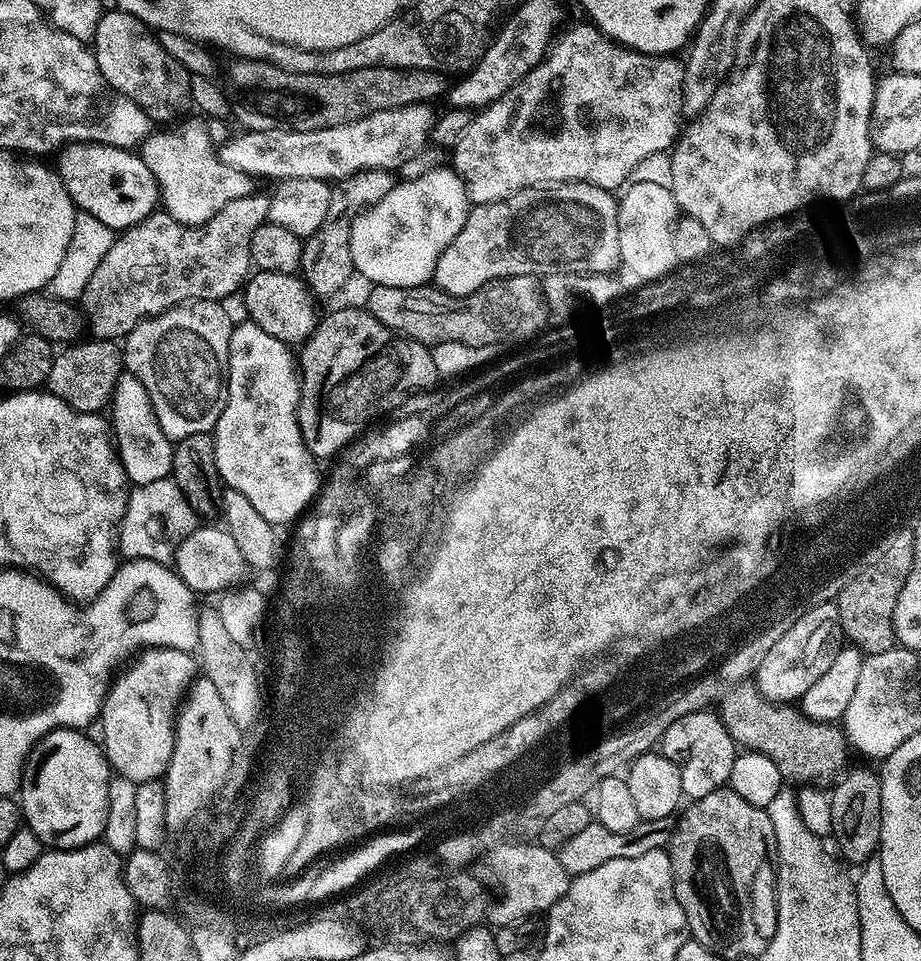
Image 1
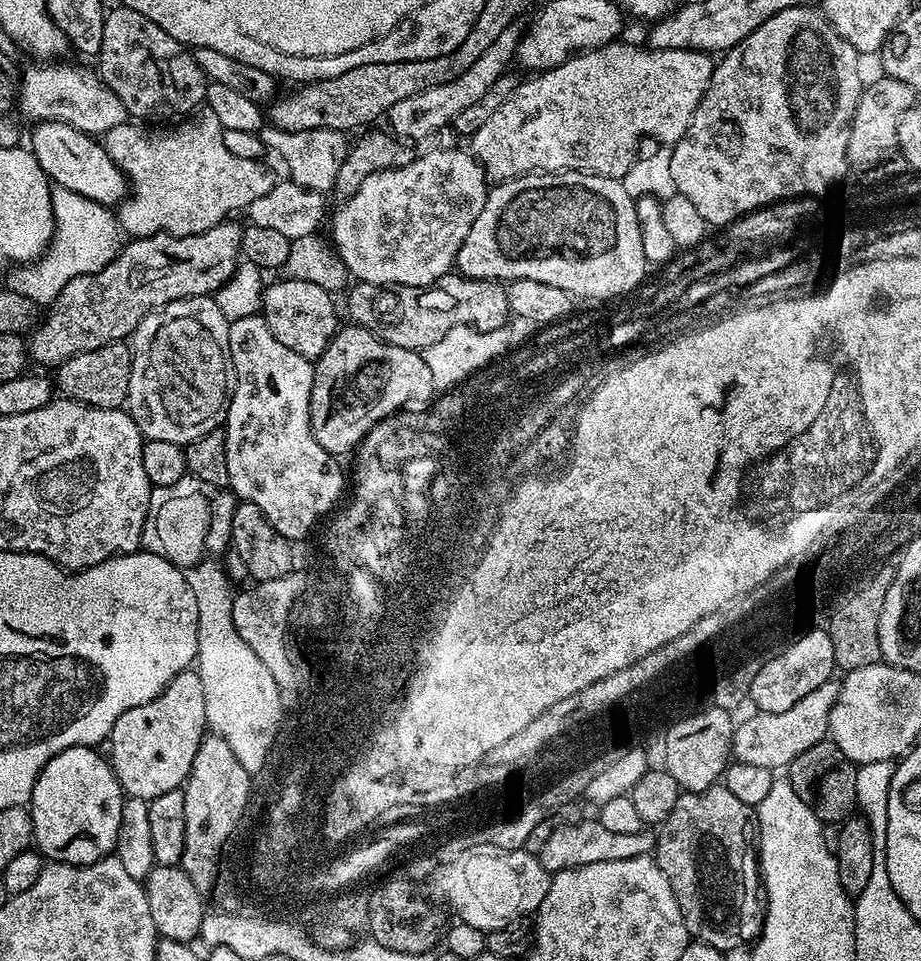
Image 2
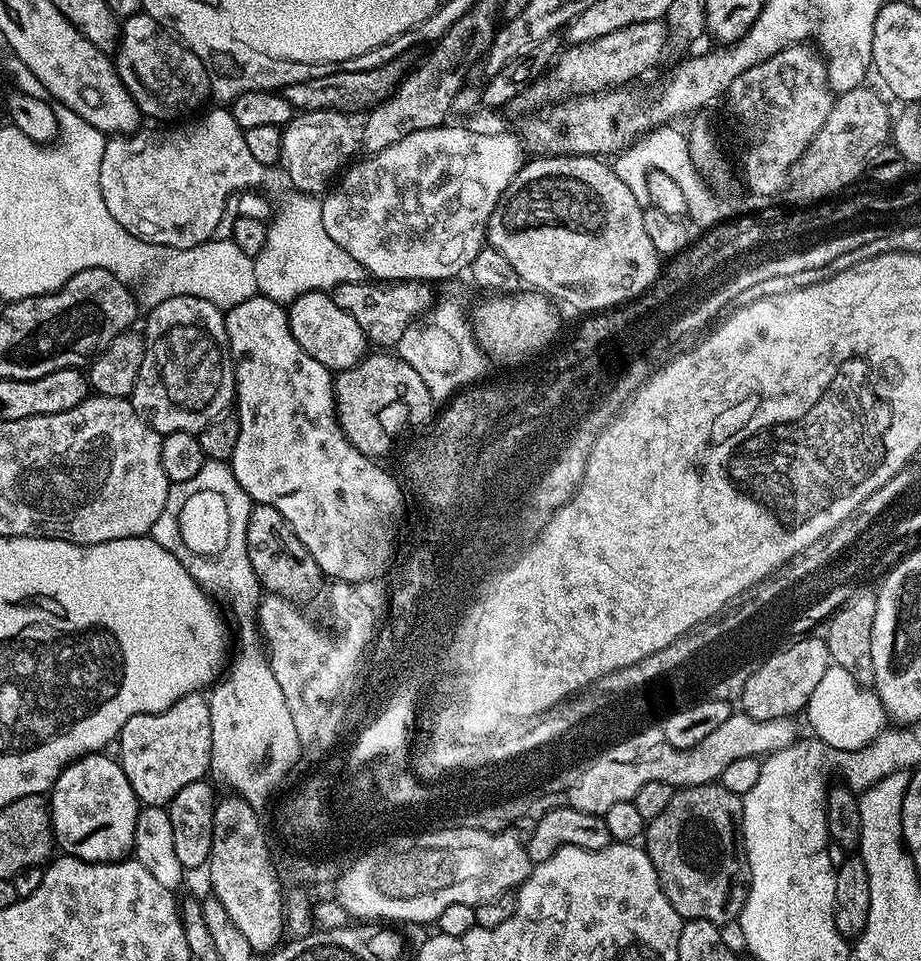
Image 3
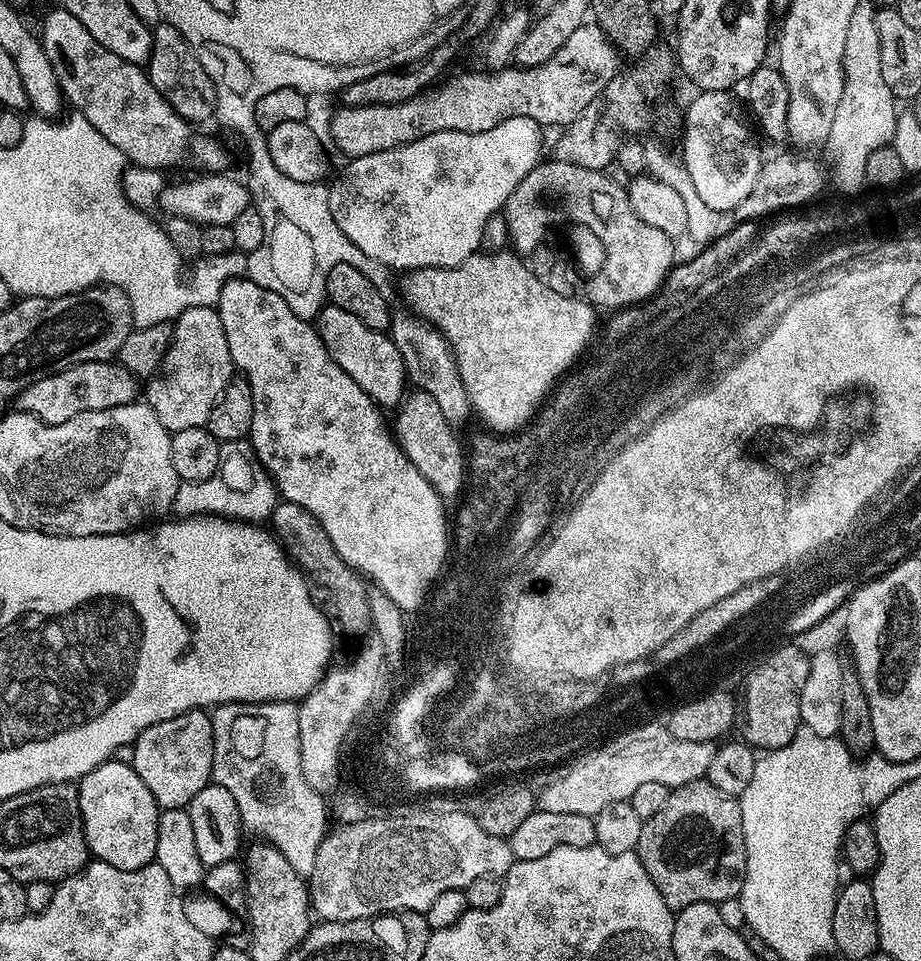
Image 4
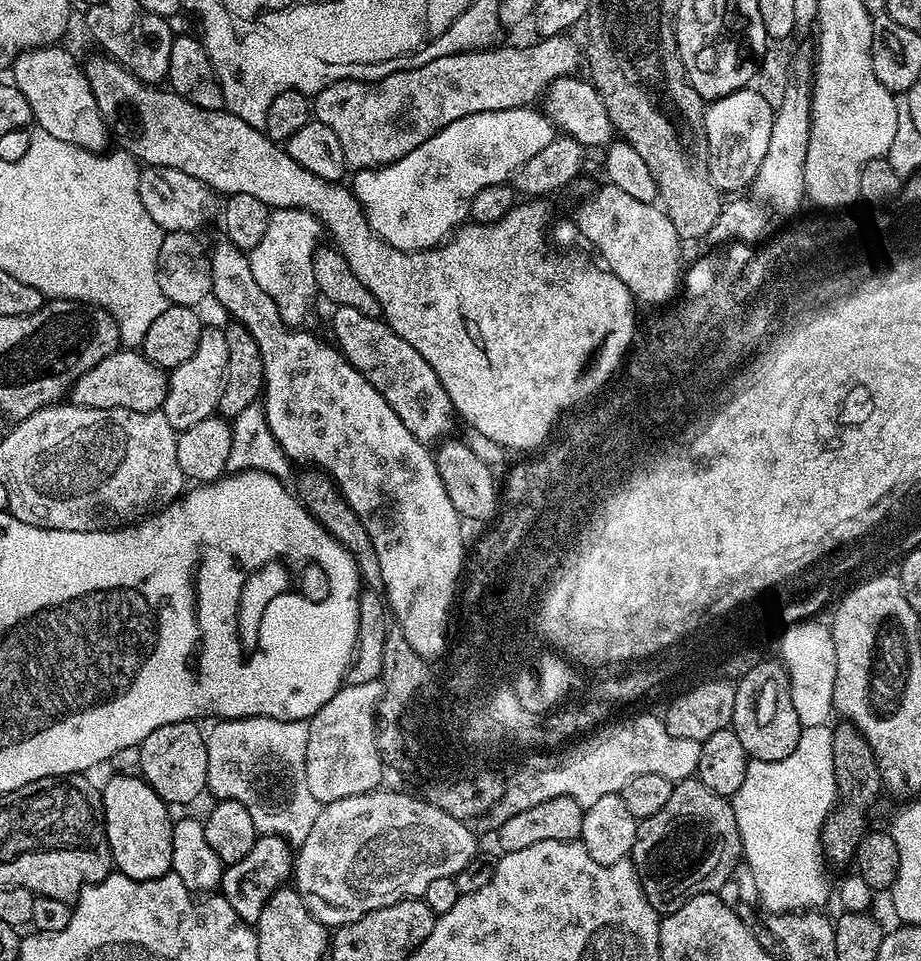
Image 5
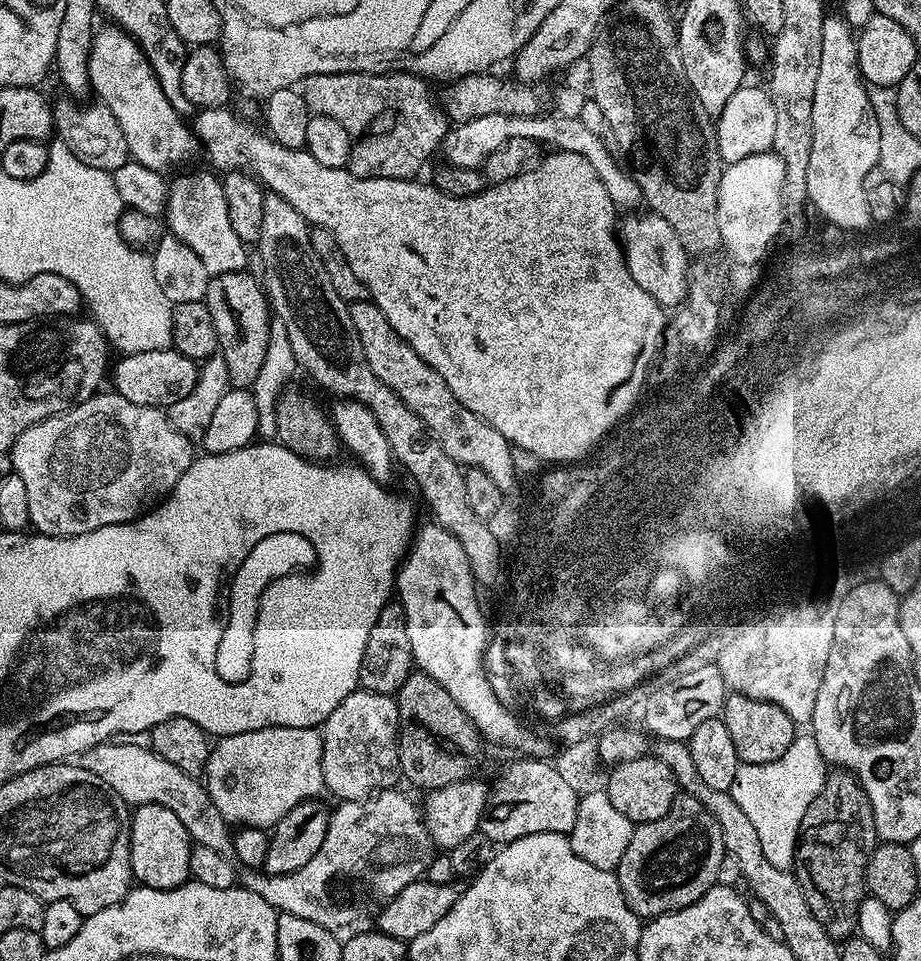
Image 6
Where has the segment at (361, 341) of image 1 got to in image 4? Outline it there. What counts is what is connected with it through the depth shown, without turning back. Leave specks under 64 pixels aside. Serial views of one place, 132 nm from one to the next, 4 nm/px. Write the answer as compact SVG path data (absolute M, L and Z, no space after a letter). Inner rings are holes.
M419 390L405 395L395 409L396 428L394 424L394 435L397 444L418 466L422 478L434 486L434 490L445 501L451 502L452 499L459 497L466 488L466 448L460 445L460 440L456 437L457 429L449 424L441 407L428 393Z

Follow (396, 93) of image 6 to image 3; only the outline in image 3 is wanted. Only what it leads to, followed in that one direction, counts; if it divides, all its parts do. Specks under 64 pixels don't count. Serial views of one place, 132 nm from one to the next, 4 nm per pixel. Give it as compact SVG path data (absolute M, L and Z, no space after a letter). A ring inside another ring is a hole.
M655 20L638 22L634 26L614 30L614 34L602 34L602 38L565 47L565 52L563 49L555 57L556 65L541 80L533 79L531 83L521 88L520 93L506 106L506 112L516 116L515 118L520 118L529 112L546 108L558 100L631 85L628 83L635 76L640 76L655 66L660 58L660 51L664 48L664 36L666 40L665 21Z

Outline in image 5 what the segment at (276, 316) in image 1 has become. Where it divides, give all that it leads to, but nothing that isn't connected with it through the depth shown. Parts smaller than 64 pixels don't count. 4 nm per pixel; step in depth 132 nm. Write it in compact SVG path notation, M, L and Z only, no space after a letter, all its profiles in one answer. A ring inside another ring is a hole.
M342 306L333 311L332 332L336 335L334 339L335 347L340 349L341 354L390 402L390 410L402 418L402 426L414 434L422 443L431 445L441 438L447 437L454 421L454 409L446 390L438 382L438 374L394 330L389 324L385 324L383 319L375 320L366 314L361 314L358 310L353 310L351 306Z

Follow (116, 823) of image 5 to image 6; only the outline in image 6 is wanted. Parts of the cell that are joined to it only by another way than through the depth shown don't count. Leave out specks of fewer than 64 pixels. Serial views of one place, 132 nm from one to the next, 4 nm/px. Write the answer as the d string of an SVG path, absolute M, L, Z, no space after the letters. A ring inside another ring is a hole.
M141 804L131 813L128 825L130 866L137 885L146 888L177 888L190 879L190 854L194 847L186 826L178 822L174 810L157 804Z

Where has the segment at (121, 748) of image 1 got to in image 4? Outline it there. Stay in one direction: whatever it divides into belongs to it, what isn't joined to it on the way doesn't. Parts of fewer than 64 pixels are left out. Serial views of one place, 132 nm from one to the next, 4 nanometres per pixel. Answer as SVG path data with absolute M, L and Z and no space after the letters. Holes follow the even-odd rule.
M207 711L183 712L166 722L152 724L140 732L140 737L131 745L132 769L146 782L146 790L154 794L156 804L165 808L187 809L188 803L206 787L212 779L214 762L214 734L212 718Z

